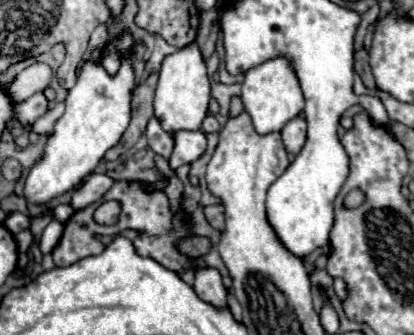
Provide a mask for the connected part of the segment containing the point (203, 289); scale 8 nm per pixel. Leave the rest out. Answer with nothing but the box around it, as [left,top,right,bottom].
[192,268,226,308]

